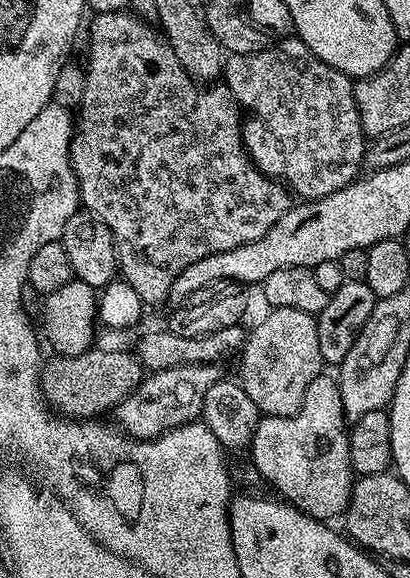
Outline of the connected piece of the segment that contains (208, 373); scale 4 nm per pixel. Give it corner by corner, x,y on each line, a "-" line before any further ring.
195,362
149,373
140,386
134,388
134,392
130,392
130,396
126,396
117,404
114,411
115,425
129,438
143,440
157,438
167,430
197,421
204,408
206,388
221,381
220,368
211,362

